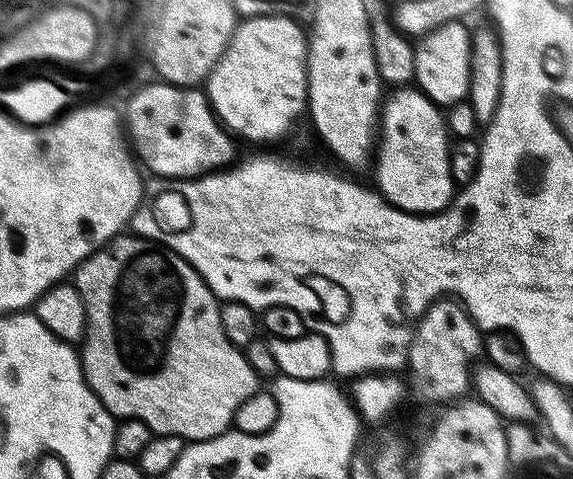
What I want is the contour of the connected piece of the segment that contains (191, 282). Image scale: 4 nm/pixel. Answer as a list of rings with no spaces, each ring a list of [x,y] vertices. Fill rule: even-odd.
[[[133,235],[111,237],[105,245],[78,264],[72,274],[72,284],[75,294],[84,303],[86,312],[86,335],[80,342],[82,374],[86,376],[86,382],[94,392],[94,396],[100,399],[100,403],[116,419],[136,419],[148,426],[151,434],[160,437],[176,435],[186,443],[203,441],[227,432],[233,426],[234,416],[240,403],[244,403],[244,399],[259,392],[260,376],[257,371],[249,365],[245,352],[236,348],[228,339],[228,335],[224,335],[224,327],[220,323],[222,307],[218,298],[210,290],[208,283],[204,283],[202,276],[185,259],[176,255],[176,251],[172,251],[166,245],[159,245],[158,242],[150,241],[147,237]]]

